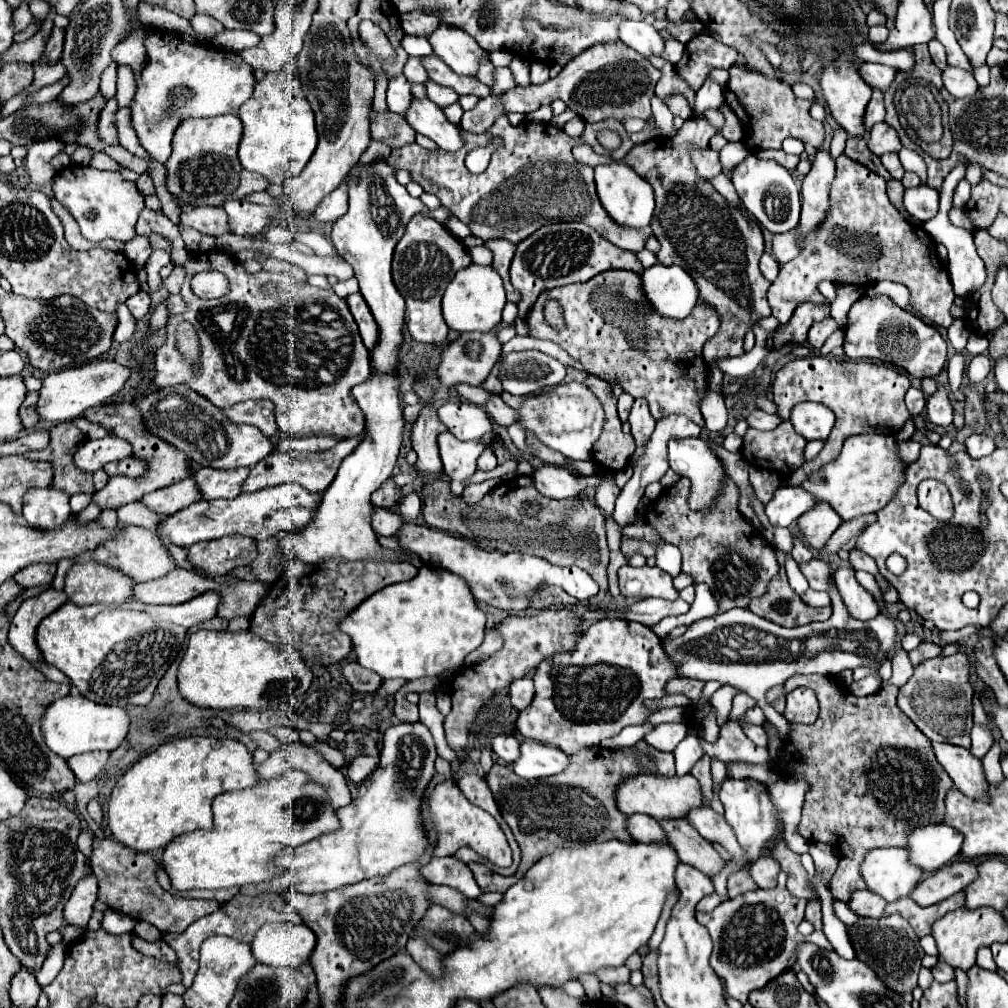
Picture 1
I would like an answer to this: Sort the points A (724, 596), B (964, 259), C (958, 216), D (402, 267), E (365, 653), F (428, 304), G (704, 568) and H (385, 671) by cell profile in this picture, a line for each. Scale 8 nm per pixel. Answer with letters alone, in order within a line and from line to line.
A G
B
C
D F
E H

